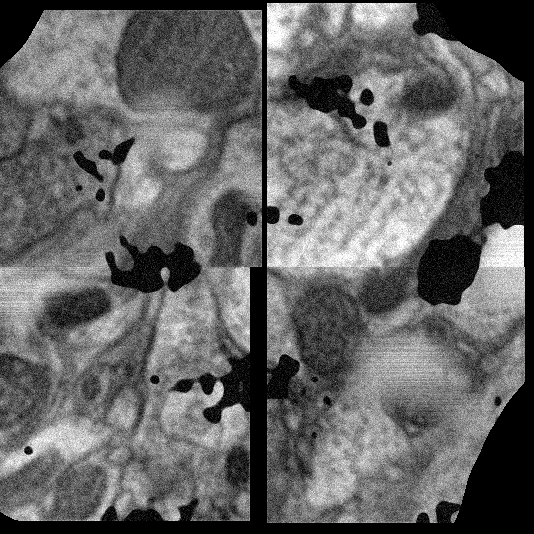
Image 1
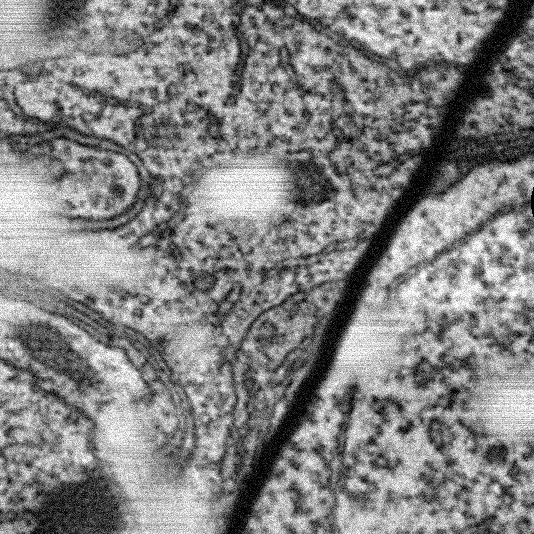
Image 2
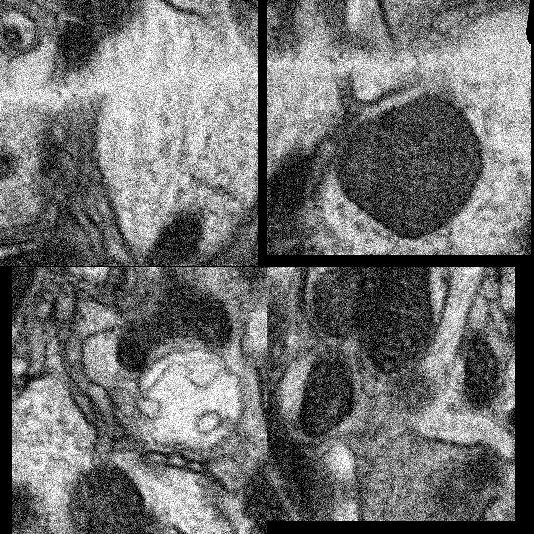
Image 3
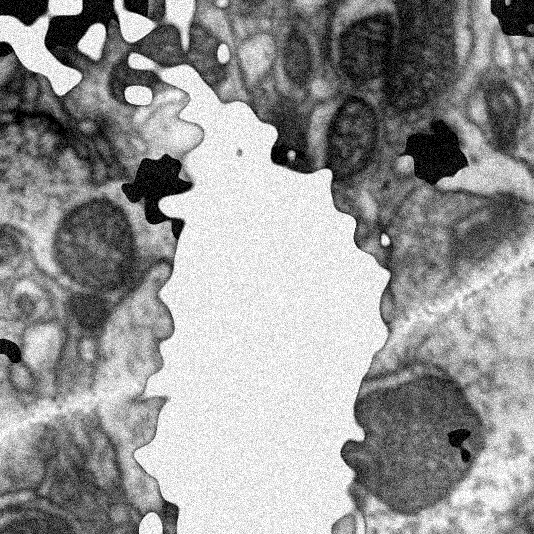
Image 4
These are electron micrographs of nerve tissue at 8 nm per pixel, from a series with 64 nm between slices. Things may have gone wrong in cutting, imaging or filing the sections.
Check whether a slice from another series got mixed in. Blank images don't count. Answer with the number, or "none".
2

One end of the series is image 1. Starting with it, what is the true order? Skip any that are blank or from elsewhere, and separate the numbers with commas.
1, 3, 4

